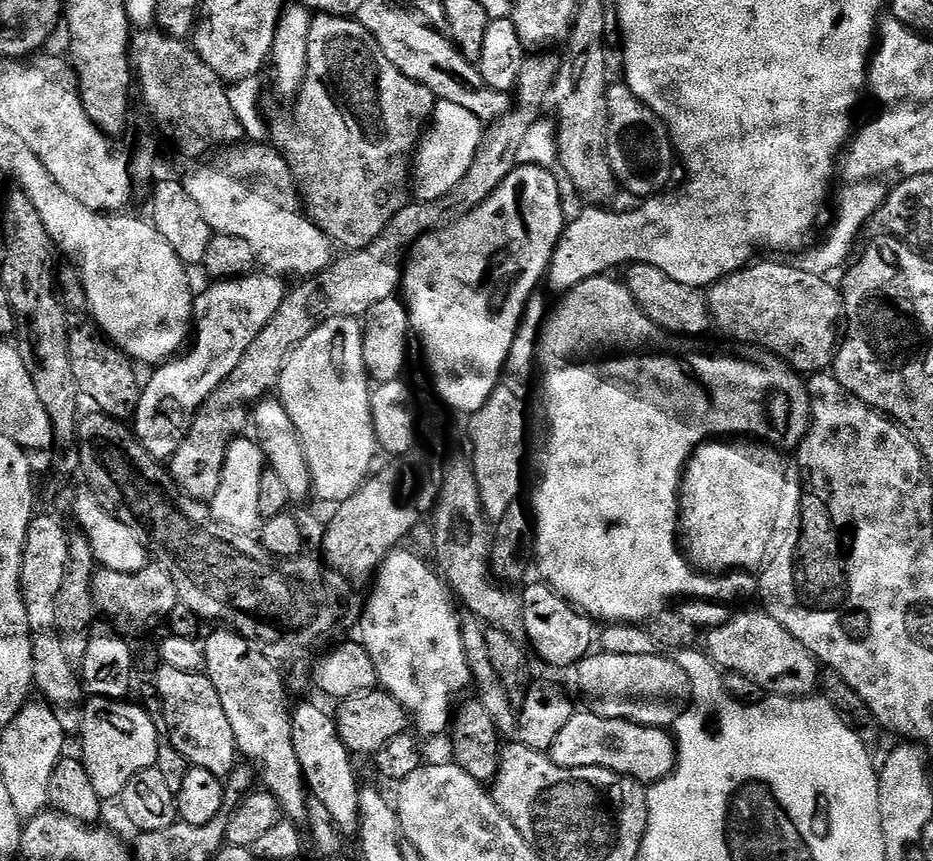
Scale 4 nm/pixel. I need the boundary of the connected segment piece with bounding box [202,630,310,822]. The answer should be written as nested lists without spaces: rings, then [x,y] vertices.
[[[224,631],[228,632],[216,632],[208,641],[203,641],[204,668],[208,680],[222,698],[222,710],[226,710],[226,718],[230,718],[230,730],[234,730],[239,755],[260,763],[263,787],[278,798],[287,819],[307,821],[310,793],[298,754],[294,754],[292,712],[284,693],[284,680],[276,669],[279,667],[239,632]]]

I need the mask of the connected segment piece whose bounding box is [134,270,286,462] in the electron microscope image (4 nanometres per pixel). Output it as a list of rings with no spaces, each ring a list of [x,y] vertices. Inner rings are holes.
[[[256,270],[246,276],[240,276],[237,280],[222,280],[209,283],[209,288],[204,293],[197,295],[194,300],[194,344],[193,352],[185,351],[175,358],[161,363],[155,369],[156,372],[143,385],[140,393],[140,405],[134,417],[134,431],[142,446],[151,456],[161,462],[171,461],[172,456],[182,446],[190,426],[194,426],[197,414],[204,407],[210,394],[222,386],[222,382],[242,362],[242,354],[250,350],[250,342],[262,334],[266,322],[274,318],[278,306],[282,306],[286,295],[285,281],[281,277],[272,275],[267,270]]]

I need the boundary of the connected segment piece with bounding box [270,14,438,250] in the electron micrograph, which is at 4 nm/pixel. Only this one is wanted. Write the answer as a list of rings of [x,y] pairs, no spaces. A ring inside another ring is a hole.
[[[321,15],[318,20],[318,38],[313,39],[308,47],[308,77],[304,80],[304,85],[299,96],[294,101],[296,107],[296,117],[293,120],[284,120],[281,124],[273,123],[270,128],[270,140],[277,152],[283,156],[290,166],[290,170],[296,175],[296,183],[302,193],[302,199],[306,205],[306,210],[312,220],[323,230],[333,242],[333,245],[344,247],[344,250],[355,250],[370,246],[380,237],[382,230],[409,203],[410,200],[410,169],[414,164],[414,153],[420,143],[420,137],[425,131],[426,125],[431,121],[432,113],[436,111],[437,98],[429,88],[406,78],[390,58],[378,46],[378,42],[356,20],[346,16]]]

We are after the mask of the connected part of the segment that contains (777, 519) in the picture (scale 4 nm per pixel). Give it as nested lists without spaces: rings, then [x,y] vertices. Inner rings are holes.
[[[709,442],[688,459],[680,486],[678,540],[693,568],[705,574],[760,570],[793,539],[800,506],[792,504],[792,480],[780,456],[763,442]]]

